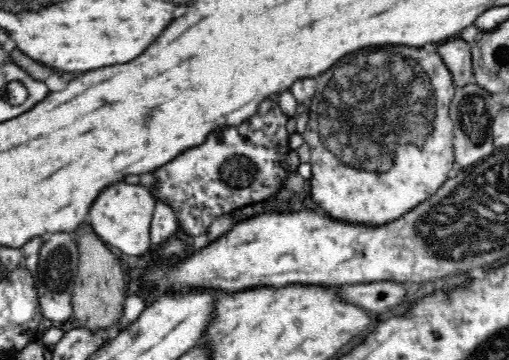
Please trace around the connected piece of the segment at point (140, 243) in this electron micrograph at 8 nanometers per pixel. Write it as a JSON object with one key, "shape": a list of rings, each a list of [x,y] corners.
{"shape":[[[114,184],[106,188],[90,208],[90,218],[96,234],[117,253],[132,260],[142,260],[144,254],[149,254],[152,246],[152,237],[150,237],[151,220],[154,216],[156,198],[144,186],[138,184]]]}

